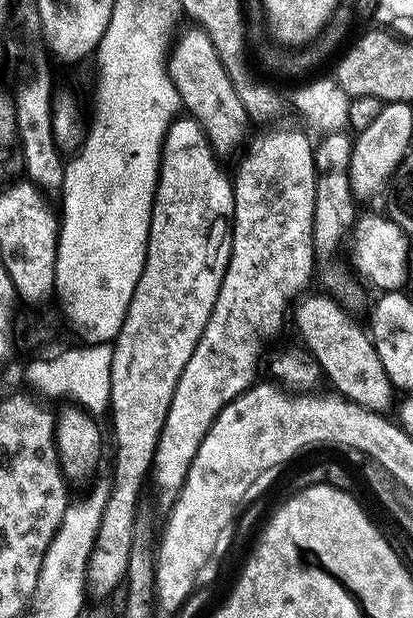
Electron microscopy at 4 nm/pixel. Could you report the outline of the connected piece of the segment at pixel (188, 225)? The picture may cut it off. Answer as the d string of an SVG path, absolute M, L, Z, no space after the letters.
M182 115L170 124L162 144L162 162L148 227L144 271L140 275L140 283L136 283L136 291L132 291L132 303L128 303L124 327L120 327L118 336L112 342L108 416L114 424L114 478L110 481L110 489L105 490L106 502L100 515L100 527L86 564L86 589L91 598L108 596L126 580L128 555L132 555L132 543L136 536L134 524L138 521L138 496L145 485L147 488L156 443L168 419L168 407L172 403L176 383L180 383L180 374L184 372L188 359L192 359L192 351L196 351L196 343L200 343L204 327L208 327L208 315L212 315L216 295L220 295L220 283L224 283L224 271L232 251L234 187L217 160L219 158L211 148L206 132L193 117Z

